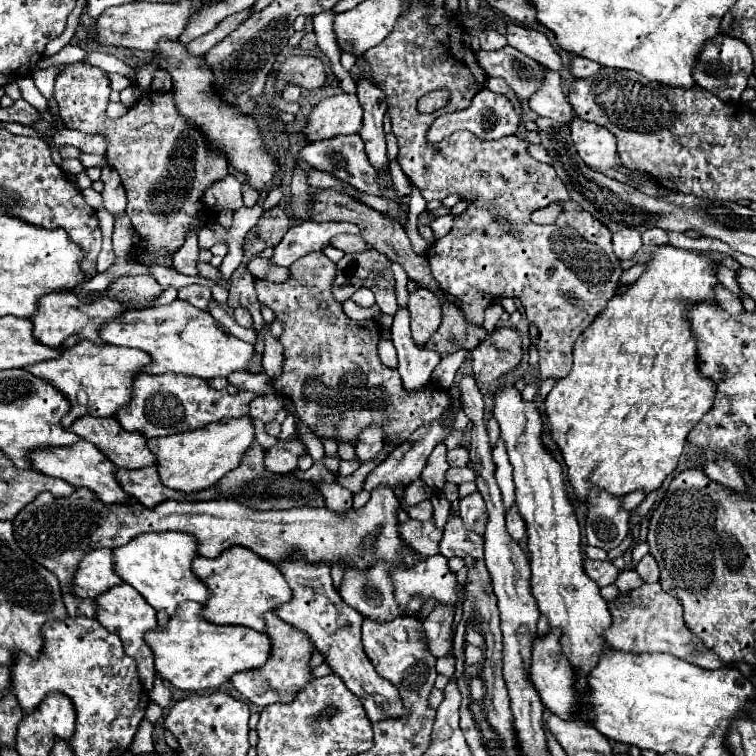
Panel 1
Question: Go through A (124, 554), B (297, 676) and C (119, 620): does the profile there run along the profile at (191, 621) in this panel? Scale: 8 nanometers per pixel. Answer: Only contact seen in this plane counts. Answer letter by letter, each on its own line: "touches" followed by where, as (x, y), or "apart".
A: touches (183, 603)
B: touches (264, 661)
C: touches (150, 649)

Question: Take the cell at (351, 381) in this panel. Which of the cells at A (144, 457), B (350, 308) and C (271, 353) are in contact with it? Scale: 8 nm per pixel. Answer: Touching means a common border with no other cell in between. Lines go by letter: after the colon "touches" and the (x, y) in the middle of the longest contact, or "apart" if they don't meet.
A: apart
B: touches (353, 318)
C: touches (283, 359)

